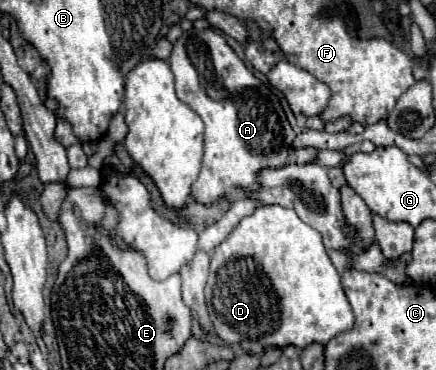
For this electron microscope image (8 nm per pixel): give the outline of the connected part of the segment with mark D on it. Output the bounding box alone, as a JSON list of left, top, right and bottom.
[206,206,354,348]

